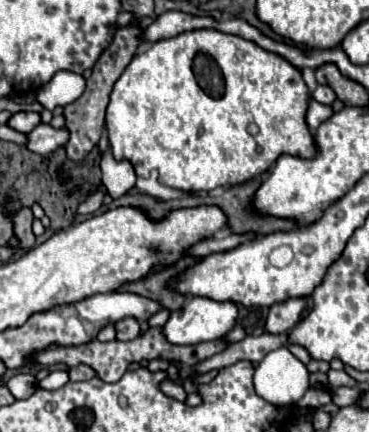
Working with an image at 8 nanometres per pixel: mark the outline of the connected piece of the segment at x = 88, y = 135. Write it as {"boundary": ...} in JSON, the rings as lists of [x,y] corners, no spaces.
{"boundary":[[[135,22],[129,24],[129,26],[125,26],[125,28],[121,28],[121,30],[117,30],[115,40],[111,42],[111,46],[95,62],[93,72],[87,78],[85,92],[73,104],[69,104],[69,106],[63,108],[65,128],[69,132],[69,140],[67,140],[67,158],[69,160],[81,160],[81,158],[85,158],[91,152],[91,148],[99,142],[99,132],[101,132],[101,128],[105,124],[105,108],[107,108],[107,102],[109,102],[111,88],[117,82],[117,78],[123,74],[123,70],[127,68],[127,64],[131,62],[131,58],[135,56],[137,46],[141,44],[139,34],[141,34],[141,30],[135,26]]]}

